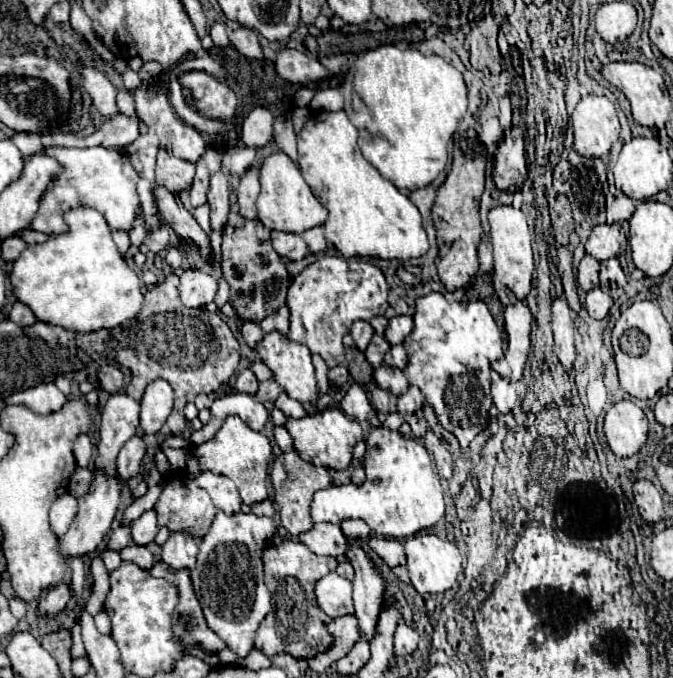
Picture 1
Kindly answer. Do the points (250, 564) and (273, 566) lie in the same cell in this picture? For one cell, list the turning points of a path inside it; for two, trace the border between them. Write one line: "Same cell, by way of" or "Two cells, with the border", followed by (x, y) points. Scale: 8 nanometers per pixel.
Two cells, with the border (264, 620), (272, 611), (272, 601), (271, 593), (269, 593), (264, 583), (262, 554), (265, 547), (271, 543)

